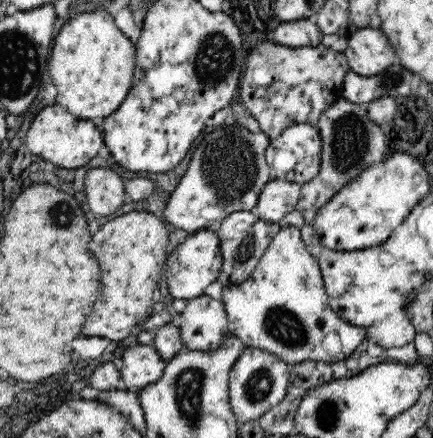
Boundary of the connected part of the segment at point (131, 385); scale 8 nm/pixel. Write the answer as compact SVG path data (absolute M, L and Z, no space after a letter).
M132 344L122 352L121 378L129 390L137 391L160 380L164 374L165 361L152 345Z

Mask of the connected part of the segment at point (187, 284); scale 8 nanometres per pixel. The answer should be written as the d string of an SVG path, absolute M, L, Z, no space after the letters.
M215 228L196 231L176 247L166 260L166 284L169 293L186 300L202 296L209 284L216 282L223 265L220 239Z

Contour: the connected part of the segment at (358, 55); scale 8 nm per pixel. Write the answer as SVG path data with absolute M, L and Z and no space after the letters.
M370 27L350 35L343 53L350 69L363 77L371 77L387 70L396 60L388 38L380 30L372 30Z

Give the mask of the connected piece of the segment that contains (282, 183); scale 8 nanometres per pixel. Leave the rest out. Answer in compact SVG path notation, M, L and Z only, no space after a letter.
M270 179L260 190L252 214L269 223L277 223L290 212L296 211L300 200L301 184L291 180Z

